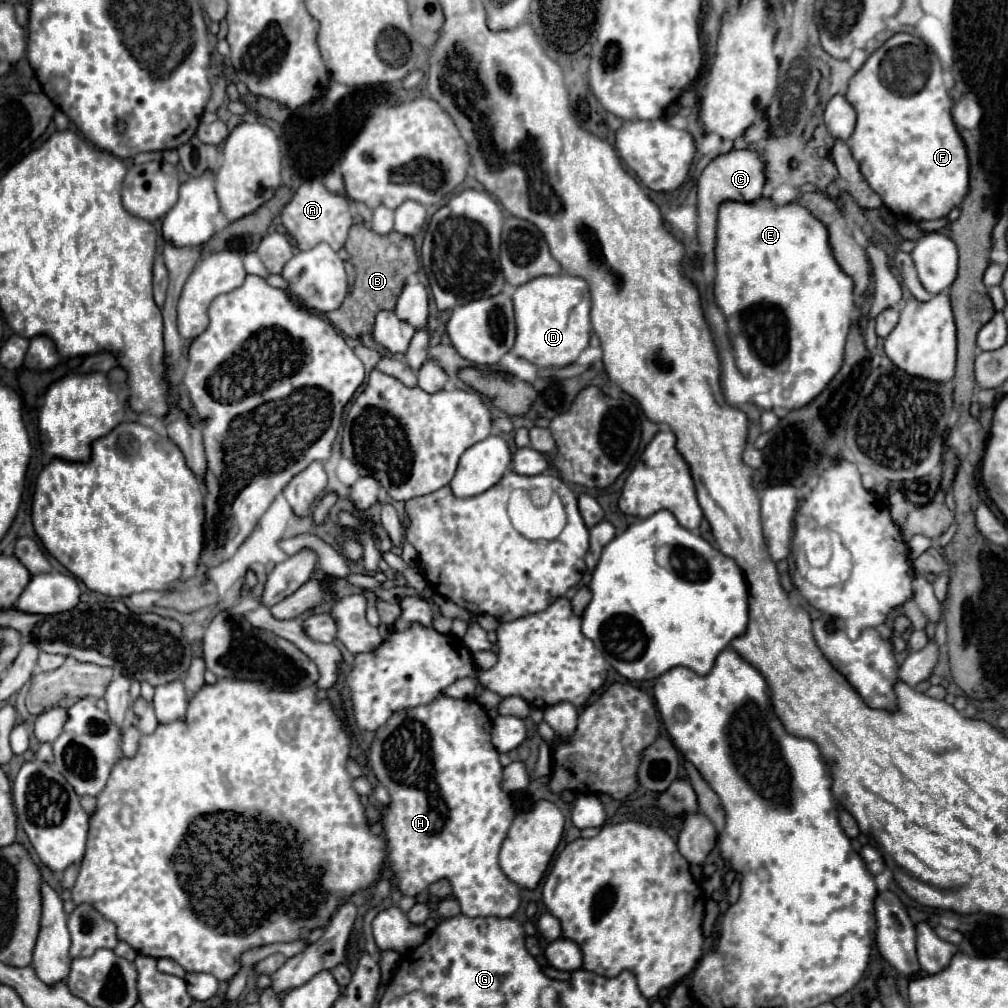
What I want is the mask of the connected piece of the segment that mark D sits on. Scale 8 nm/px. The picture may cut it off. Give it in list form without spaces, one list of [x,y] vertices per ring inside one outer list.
[[[539,276],[513,292],[517,340],[513,354],[535,366],[567,366],[589,346],[591,296],[587,282],[577,276]]]

